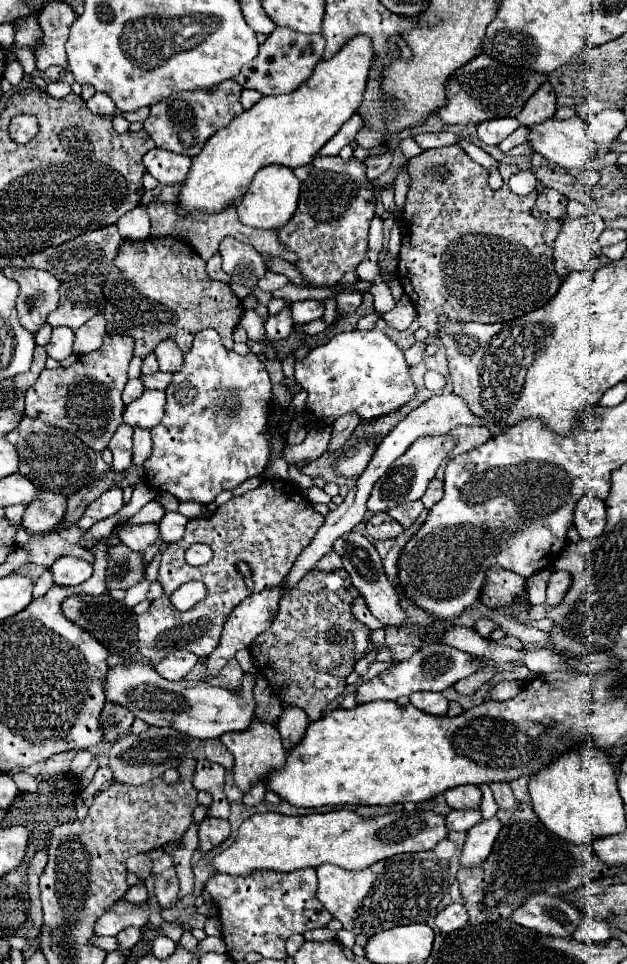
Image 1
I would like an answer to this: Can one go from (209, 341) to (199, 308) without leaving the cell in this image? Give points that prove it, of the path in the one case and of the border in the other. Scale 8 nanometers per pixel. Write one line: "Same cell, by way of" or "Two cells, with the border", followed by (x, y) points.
Two cells, with the border (184, 353), (190, 351), (195, 335), (200, 330), (205, 329), (216, 330), (220, 335), (222, 344), (226, 348), (231, 349)

